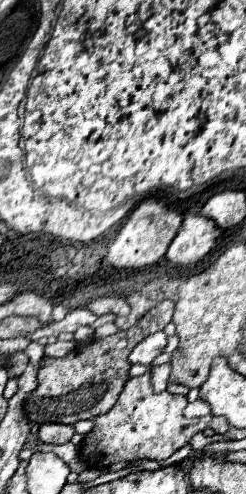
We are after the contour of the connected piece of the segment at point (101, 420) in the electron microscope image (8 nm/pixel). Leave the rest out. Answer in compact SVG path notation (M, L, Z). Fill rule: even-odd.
M142 374L138 378L130 378L122 388L118 402L106 414L98 414L92 422L94 428L84 436L80 446L80 460L84 460L90 468L108 468L116 462L132 462L138 458L148 460L166 460L190 442L190 438L206 428L212 428L218 434L224 434L230 426L224 418L218 416L202 416L202 418L186 418L182 412L186 408L186 396L174 396L170 392L156 394L150 386L150 374Z

